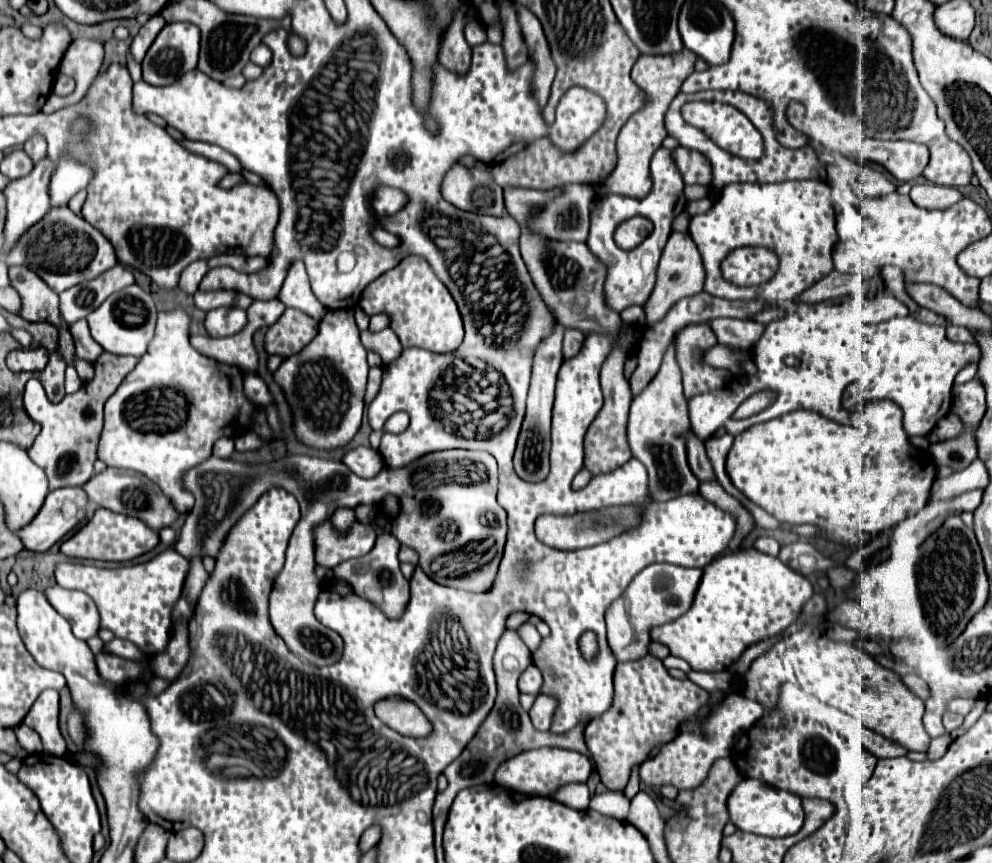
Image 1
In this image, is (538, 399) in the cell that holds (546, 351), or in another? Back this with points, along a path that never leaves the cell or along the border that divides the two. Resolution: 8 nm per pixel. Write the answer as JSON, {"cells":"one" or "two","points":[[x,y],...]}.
{"cells":"one","points":[[538,359]]}

